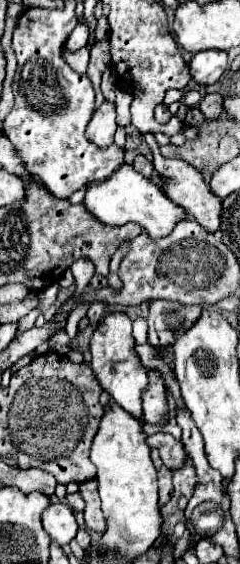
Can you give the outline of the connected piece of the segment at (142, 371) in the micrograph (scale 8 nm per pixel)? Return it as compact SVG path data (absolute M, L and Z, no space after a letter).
M109 313L105 319L107 331L99 327L91 337L91 369L95 373L95 379L99 381L101 389L109 393L109 397L123 407L133 417L139 417L143 421L143 407L141 397L147 389L147 369L143 367L137 351L135 351L135 339L131 335L131 319L125 313Z

